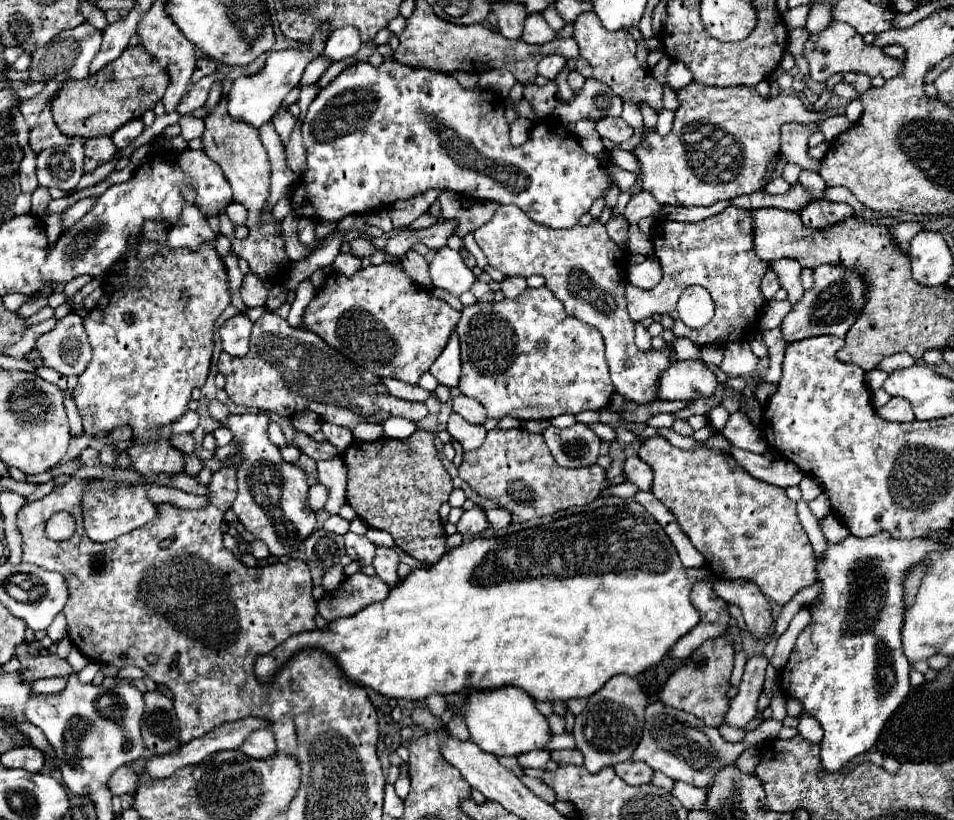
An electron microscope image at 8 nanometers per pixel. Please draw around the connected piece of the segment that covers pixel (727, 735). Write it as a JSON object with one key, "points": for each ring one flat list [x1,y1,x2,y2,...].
{"points":[[719,726,719,732,727,742,743,742,743,738,745,738,745,730,729,728,729,726]]}

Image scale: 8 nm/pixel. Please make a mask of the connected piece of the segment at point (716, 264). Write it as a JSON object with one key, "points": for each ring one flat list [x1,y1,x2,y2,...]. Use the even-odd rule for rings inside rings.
{"points":[[727,206,723,212,697,222,661,222,653,246,655,256,663,266,663,280,653,290,641,290,628,281,625,286,625,298,629,316,633,322,641,322,653,314,669,314,675,320,673,334,677,338,687,338,697,346,707,344,729,344,743,340,745,332,753,326,753,320,759,318,765,298,759,290,761,278,767,270,767,264,761,262,753,250,753,226,749,210],[687,286,703,286,709,290,715,302,715,318,701,330,687,328,677,316,677,300]]}

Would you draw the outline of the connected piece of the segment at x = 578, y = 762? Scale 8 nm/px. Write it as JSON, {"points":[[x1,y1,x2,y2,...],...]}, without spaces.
{"points":[[577,748,575,750,555,750,555,752,551,752,551,758,557,760,557,764,583,766,583,754]]}

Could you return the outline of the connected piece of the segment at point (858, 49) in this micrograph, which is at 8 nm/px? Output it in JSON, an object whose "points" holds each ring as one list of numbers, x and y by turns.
{"points":[[831,20,823,32,809,36,809,40,805,42,805,58,811,66,811,72,815,72,815,76,811,78,817,82,825,82,829,76,837,72,859,72,869,78,883,76,885,80,889,80,889,78,895,78,899,70,903,70,903,62,899,62,897,58,885,56,883,50,873,44,865,44,861,34,853,32,853,28,847,26,845,22,835,22,835,20]]}

